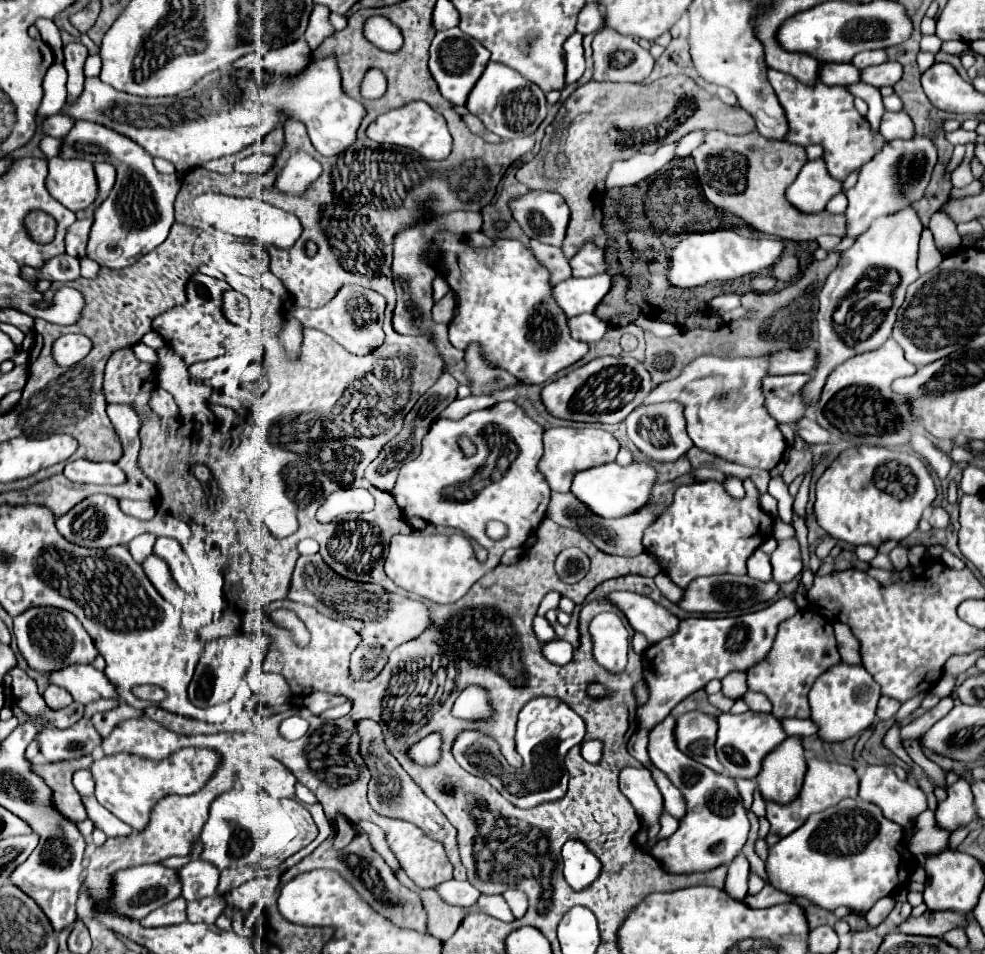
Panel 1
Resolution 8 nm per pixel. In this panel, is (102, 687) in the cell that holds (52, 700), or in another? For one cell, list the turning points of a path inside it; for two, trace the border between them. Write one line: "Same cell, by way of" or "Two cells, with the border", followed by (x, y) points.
Two cells, with the border (51, 683), (55, 684), (56, 686), (61, 686), (62, 688), (68, 690), (68, 692), (72, 694), (73, 701)

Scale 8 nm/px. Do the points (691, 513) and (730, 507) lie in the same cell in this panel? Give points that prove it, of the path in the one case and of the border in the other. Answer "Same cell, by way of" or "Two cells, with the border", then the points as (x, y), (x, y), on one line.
Same cell, by way of (712, 513)

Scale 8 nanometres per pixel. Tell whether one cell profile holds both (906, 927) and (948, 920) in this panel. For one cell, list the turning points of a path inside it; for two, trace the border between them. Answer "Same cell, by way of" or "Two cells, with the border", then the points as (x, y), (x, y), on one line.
Same cell, by way of (937, 924)

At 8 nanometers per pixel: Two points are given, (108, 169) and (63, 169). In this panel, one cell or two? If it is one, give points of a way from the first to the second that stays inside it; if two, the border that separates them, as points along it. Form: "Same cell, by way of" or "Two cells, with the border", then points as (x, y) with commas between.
Two cells, with the border (93, 164), (98, 183), (97, 201)

